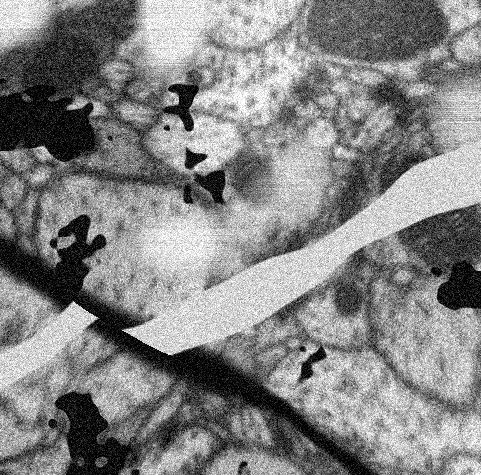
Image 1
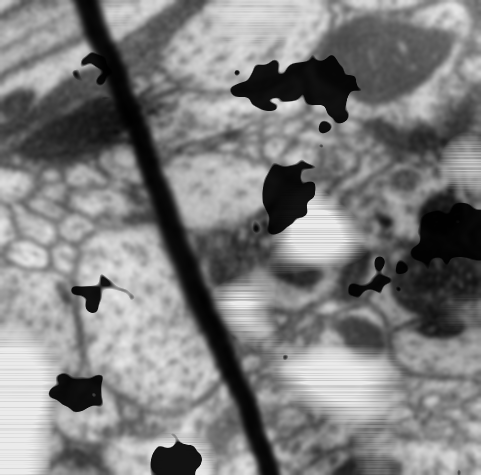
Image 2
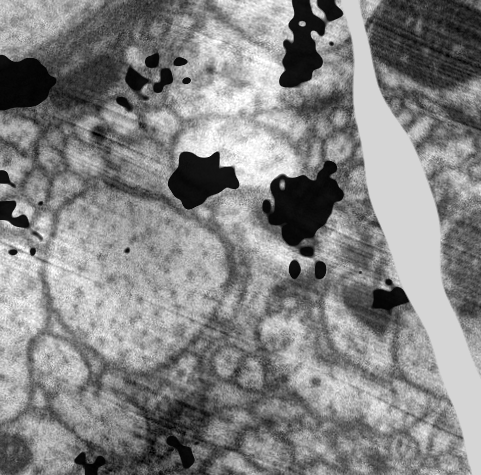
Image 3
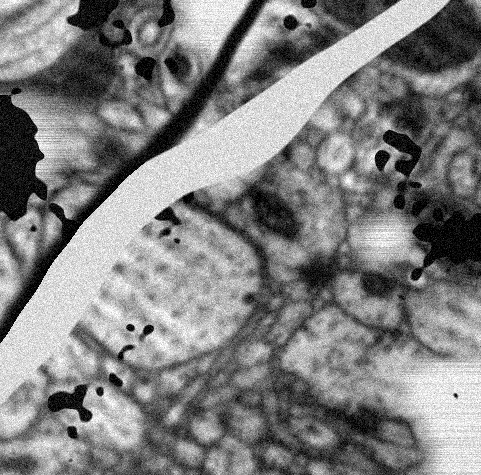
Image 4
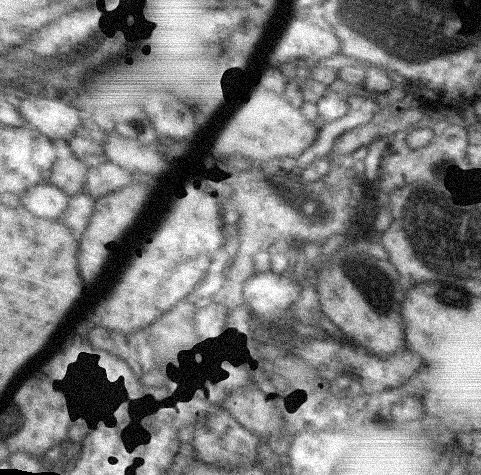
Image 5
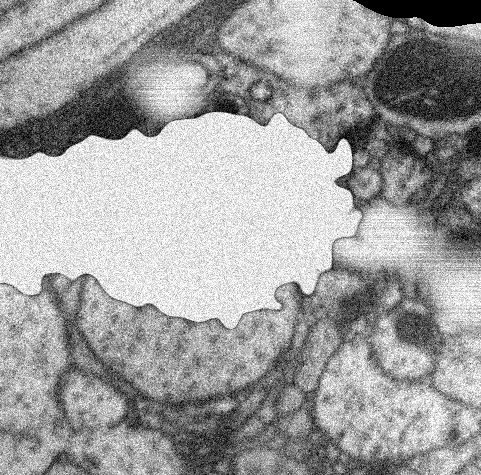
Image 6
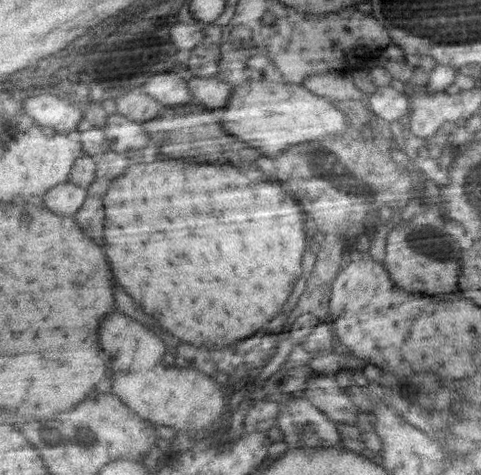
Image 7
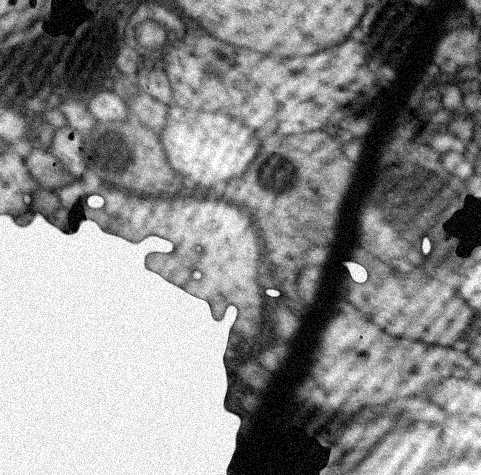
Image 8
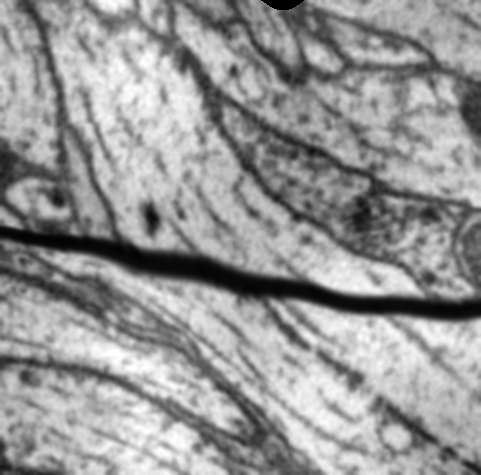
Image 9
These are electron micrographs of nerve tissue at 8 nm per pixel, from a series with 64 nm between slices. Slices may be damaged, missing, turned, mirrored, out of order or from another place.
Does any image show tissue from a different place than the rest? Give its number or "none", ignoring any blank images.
9

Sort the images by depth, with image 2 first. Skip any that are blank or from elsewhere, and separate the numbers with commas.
2, 5, 3, 7, 6, 4, 1, 8

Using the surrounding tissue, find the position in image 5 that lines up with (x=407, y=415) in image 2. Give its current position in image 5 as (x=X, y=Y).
(x=419, y=413)

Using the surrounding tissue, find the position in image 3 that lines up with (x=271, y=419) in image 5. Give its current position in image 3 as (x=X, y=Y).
(x=285, y=458)

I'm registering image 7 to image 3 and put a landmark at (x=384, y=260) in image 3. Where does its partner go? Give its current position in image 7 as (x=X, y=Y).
(x=453, y=203)

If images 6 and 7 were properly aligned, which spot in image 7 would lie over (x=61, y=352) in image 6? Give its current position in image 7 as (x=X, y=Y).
(x=96, y=290)

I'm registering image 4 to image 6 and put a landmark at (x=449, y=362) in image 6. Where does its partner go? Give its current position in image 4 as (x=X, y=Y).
(x=430, y=317)

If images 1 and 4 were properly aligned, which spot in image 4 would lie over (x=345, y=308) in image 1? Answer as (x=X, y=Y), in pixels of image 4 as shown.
(x=369, y=286)

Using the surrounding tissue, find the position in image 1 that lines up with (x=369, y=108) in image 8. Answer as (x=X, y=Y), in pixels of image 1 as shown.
(x=312, y=91)

